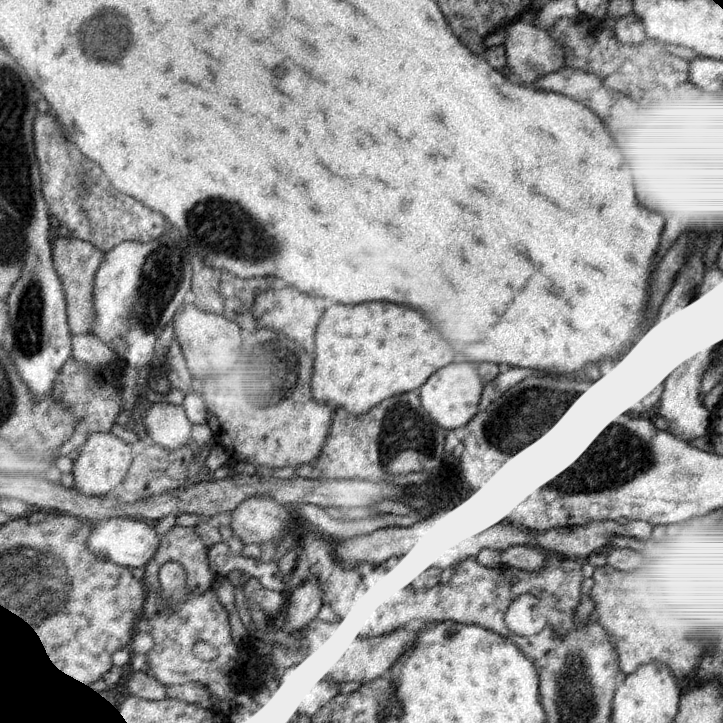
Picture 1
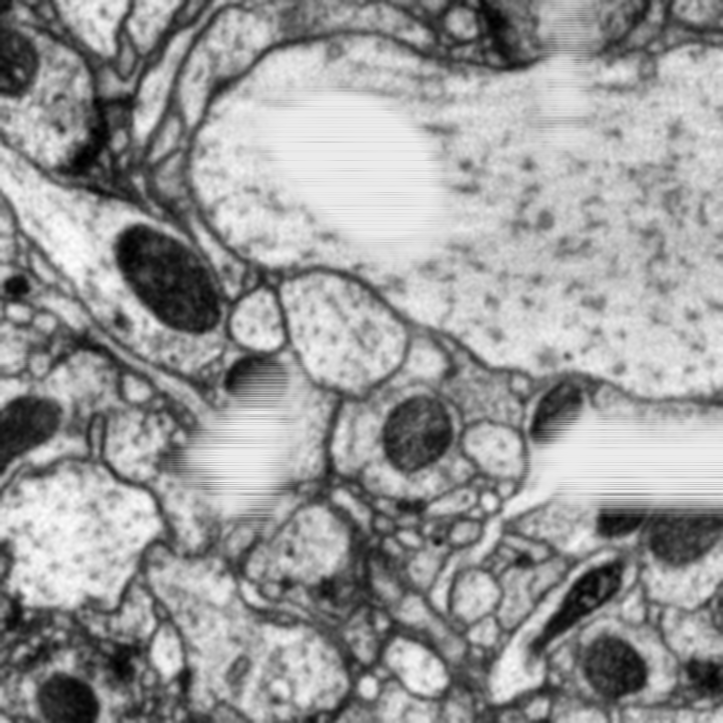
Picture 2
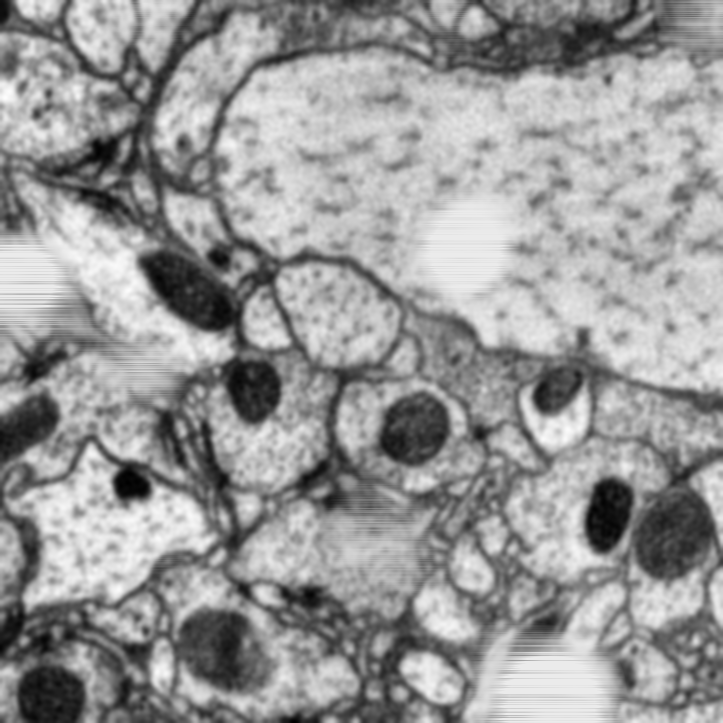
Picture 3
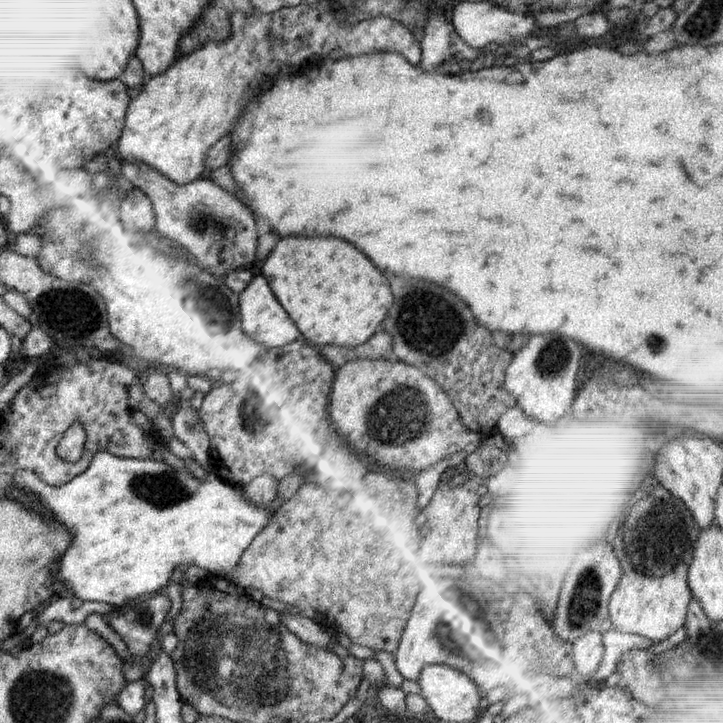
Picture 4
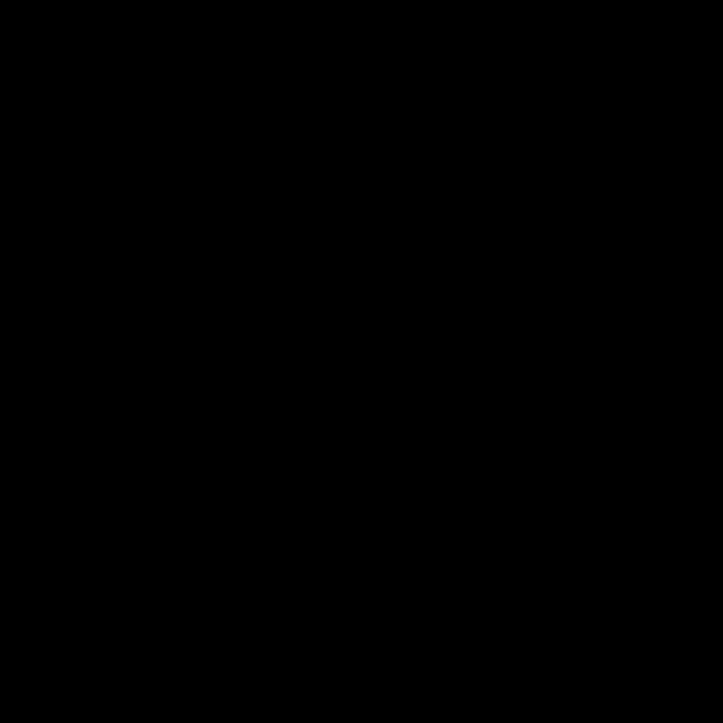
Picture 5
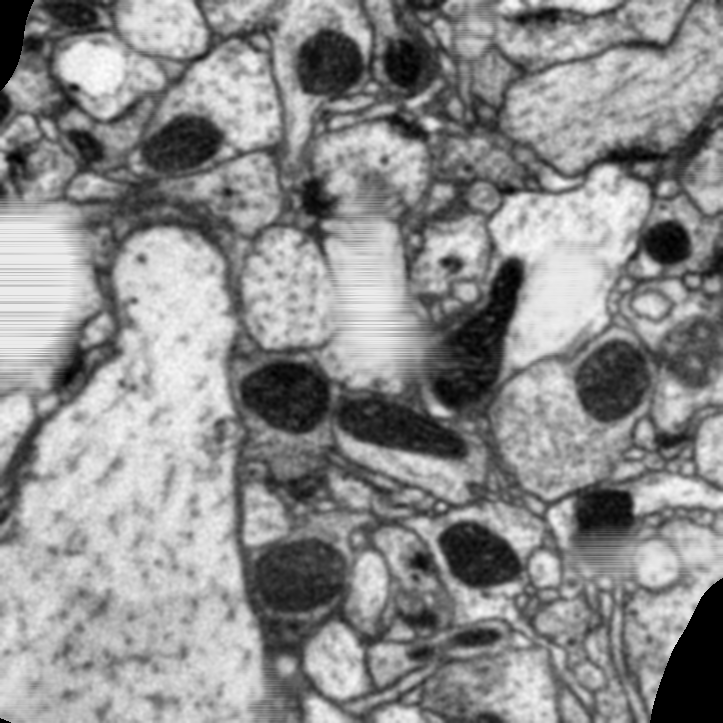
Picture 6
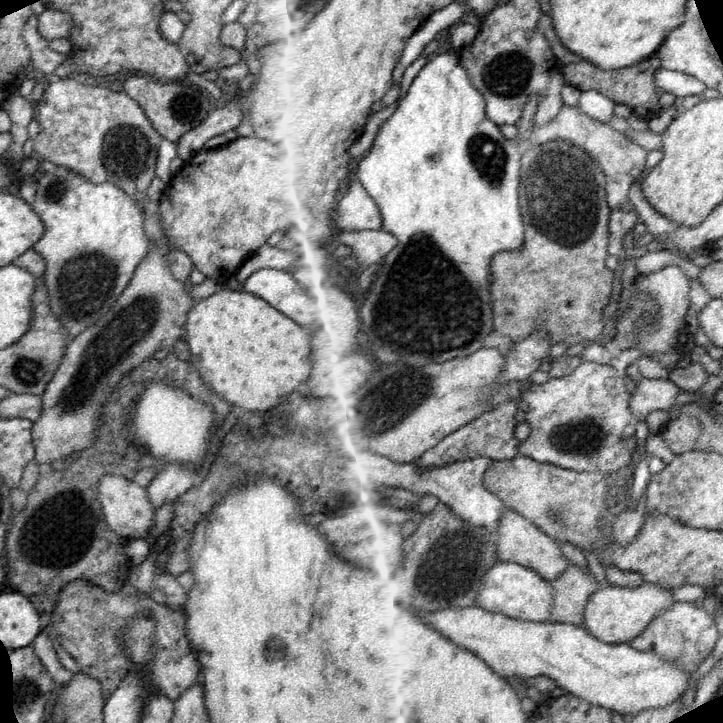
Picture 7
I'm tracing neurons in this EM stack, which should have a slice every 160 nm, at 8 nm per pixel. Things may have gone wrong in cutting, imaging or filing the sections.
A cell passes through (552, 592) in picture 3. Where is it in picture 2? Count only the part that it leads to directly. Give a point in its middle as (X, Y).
(523, 585)

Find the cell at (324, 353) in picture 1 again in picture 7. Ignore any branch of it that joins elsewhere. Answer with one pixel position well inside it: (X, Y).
(250, 354)

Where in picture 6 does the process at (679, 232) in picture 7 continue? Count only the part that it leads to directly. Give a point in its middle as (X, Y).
(594, 525)

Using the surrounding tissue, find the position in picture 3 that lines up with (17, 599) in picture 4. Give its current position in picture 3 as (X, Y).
(12, 593)

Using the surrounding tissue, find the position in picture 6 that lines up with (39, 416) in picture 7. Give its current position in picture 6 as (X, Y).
(82, 190)

